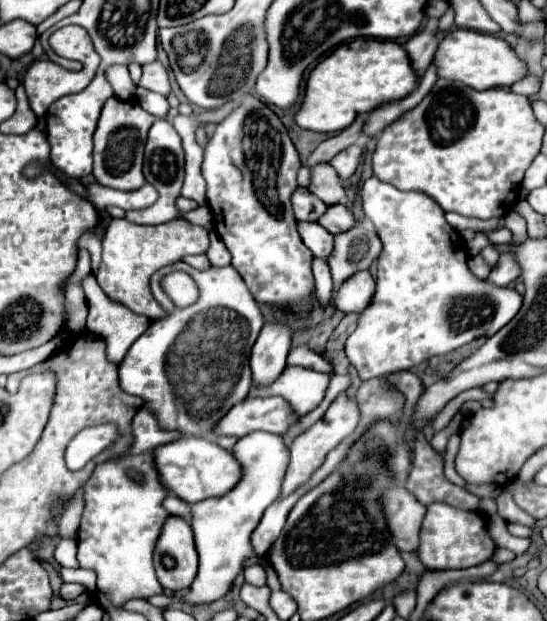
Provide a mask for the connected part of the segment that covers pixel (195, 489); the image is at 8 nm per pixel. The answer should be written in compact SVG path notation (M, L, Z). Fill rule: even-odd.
M183 436L177 442L155 448L153 454L155 454L155 466L159 470L163 486L167 486L171 494L179 496L189 504L207 498L225 496L241 480L241 464L235 462L235 456L229 450L223 450L211 438Z

